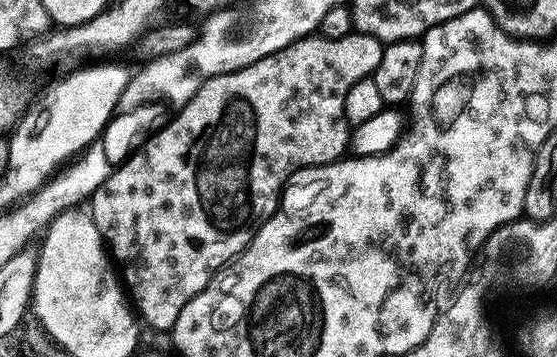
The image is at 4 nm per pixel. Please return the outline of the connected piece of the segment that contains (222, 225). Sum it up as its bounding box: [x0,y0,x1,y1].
[88,32,383,331]

